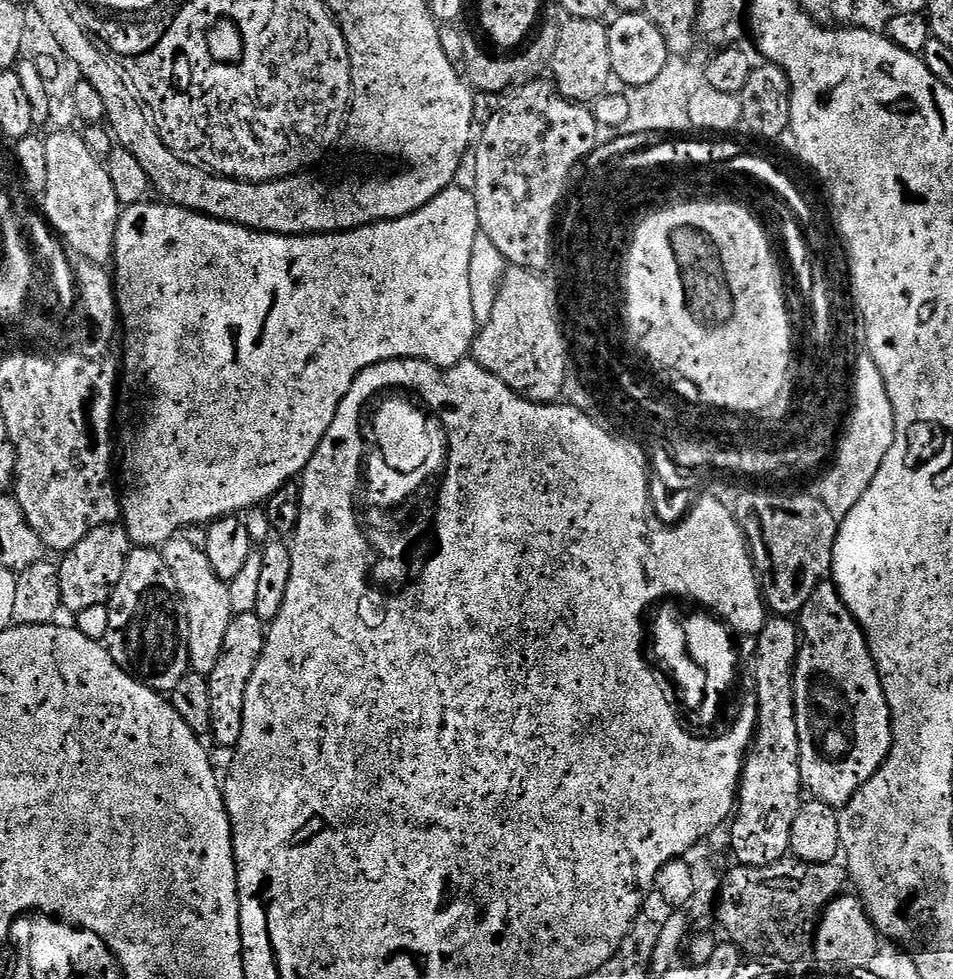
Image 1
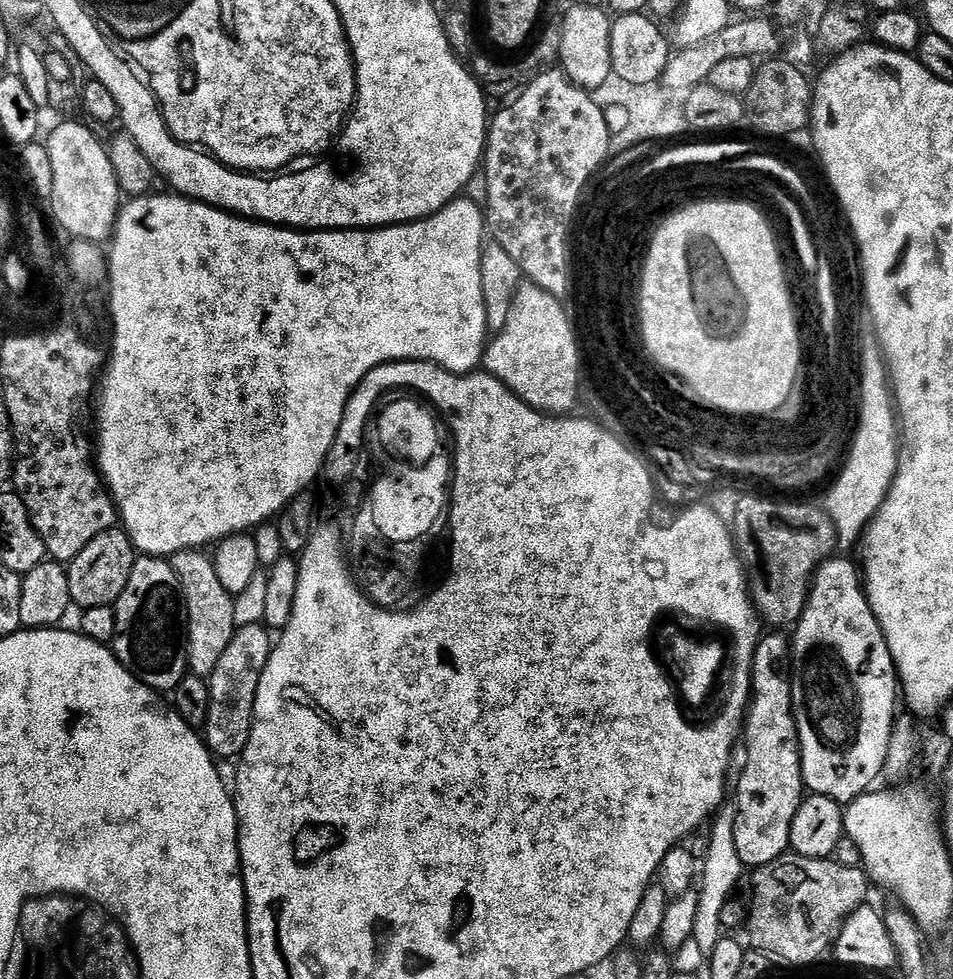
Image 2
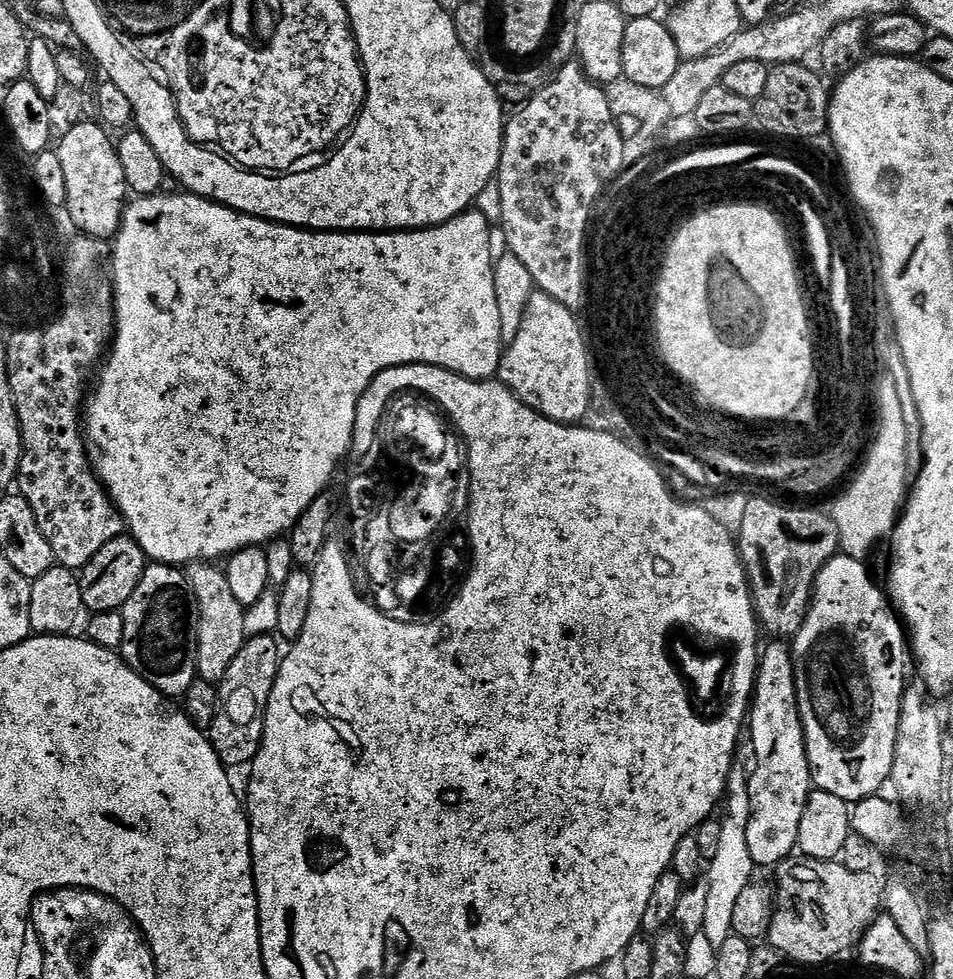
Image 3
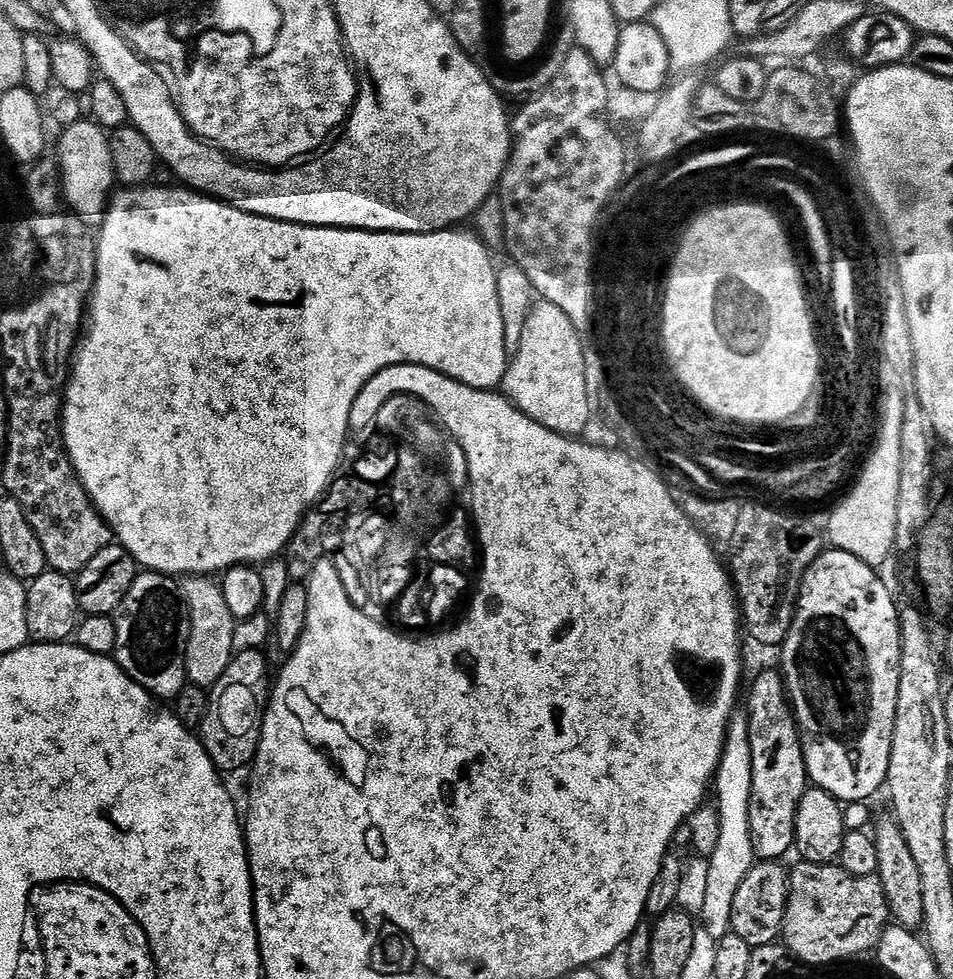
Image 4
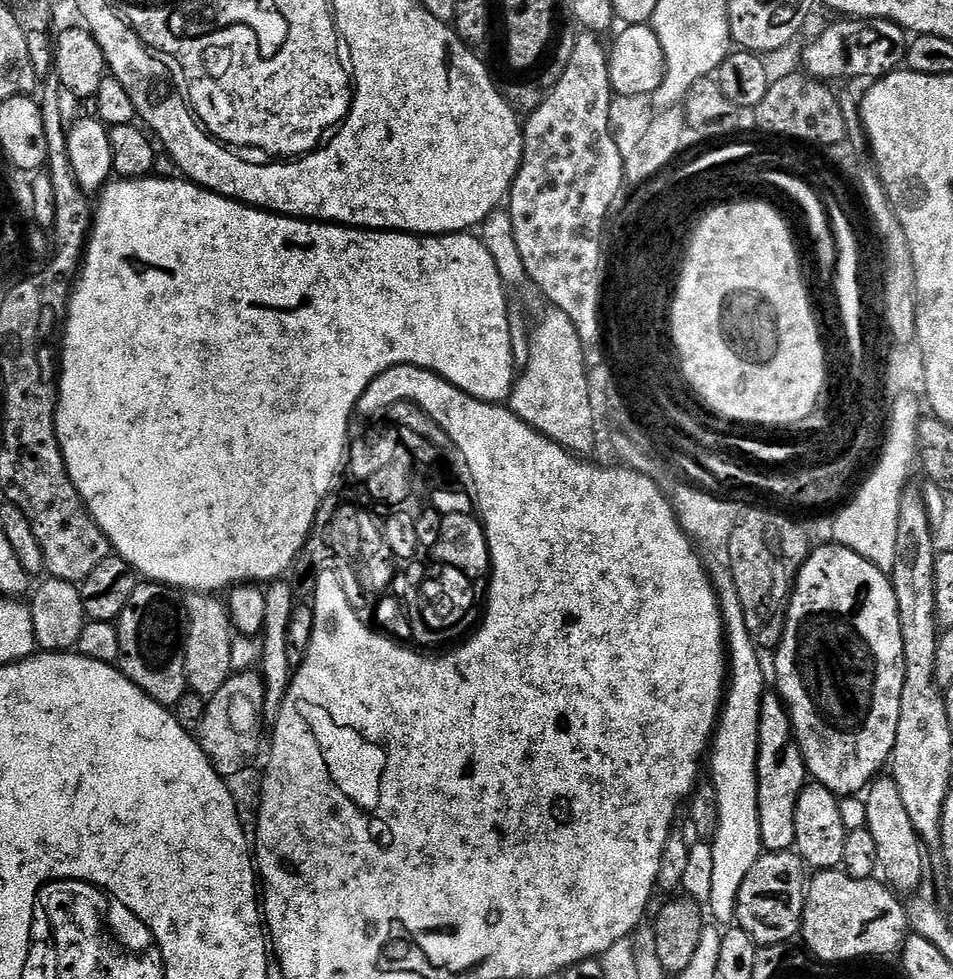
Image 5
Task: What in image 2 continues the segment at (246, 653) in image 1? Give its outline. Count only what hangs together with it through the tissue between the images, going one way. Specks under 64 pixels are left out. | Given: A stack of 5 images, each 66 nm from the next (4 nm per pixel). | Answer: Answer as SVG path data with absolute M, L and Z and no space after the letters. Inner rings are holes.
M261 623L239 628L224 655L218 658L218 666L212 672L208 686L212 701L206 725L206 743L217 757L239 758L244 755L252 729L258 682L274 647L273 637L271 640L270 636L271 631Z

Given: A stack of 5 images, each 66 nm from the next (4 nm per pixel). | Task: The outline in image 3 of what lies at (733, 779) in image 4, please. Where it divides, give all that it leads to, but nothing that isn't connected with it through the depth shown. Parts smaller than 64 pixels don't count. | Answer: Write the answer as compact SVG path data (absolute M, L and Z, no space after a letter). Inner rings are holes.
M734 766L731 769L726 792L727 798L724 802L726 812L720 820L722 826L718 846L714 858L706 866L708 895L701 930L715 950L733 935L731 924L734 903L743 888L753 881L752 872L756 870L756 865L750 858L749 846L746 845L746 826L749 824L750 814L748 776L740 769L740 766Z

